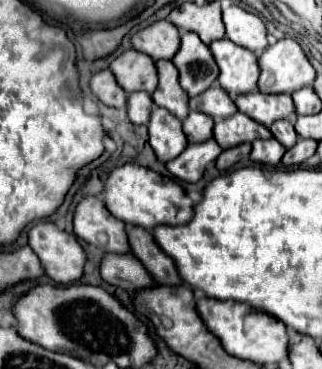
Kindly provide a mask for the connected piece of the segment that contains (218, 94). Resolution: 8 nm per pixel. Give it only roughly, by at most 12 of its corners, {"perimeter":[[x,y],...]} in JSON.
{"perimeter":[[222,87],[190,99],[190,109],[216,121],[238,109]]}

